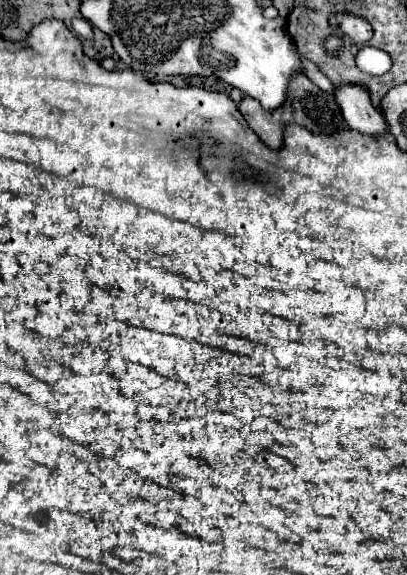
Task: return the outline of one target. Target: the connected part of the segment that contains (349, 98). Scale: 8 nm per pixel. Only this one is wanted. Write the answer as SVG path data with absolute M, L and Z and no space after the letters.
M336 87L334 95L350 129L374 137L380 137L388 131L388 123L382 111L372 107L370 95L366 95L366 91L360 87Z

